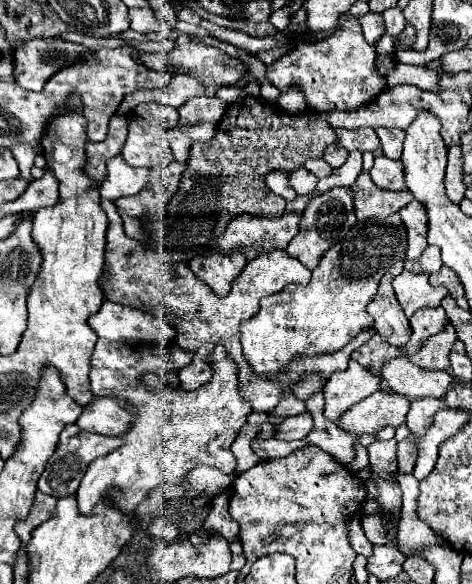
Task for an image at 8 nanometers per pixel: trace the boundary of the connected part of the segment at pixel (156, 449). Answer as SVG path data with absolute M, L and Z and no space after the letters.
M98 339L90 359L90 391L96 397L116 397L126 401L128 411L136 421L132 423L132 429L122 435L122 447L88 465L76 491L80 513L92 513L92 507L102 497L112 499L124 513L132 513L152 489L158 489L164 483L180 483L184 475L198 465L212 465L222 473L234 475L236 459L230 445L252 413L252 407L238 391L238 365L228 351L222 345L214 347L206 357L206 363L212 367L212 377L196 391L184 391L182 387L172 389L168 385L162 391L150 393L144 381L140 381L144 373L156 373L166 383L164 377L168 373L180 371L190 365L192 359L194 353L182 351L174 343L158 345Z

